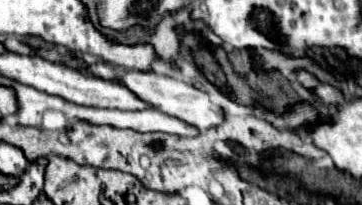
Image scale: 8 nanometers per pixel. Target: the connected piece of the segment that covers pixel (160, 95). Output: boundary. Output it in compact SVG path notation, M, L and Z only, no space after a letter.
M95 63L95 65L89 65L89 73L95 75L95 77L103 77L103 79L109 79L109 81L119 81L121 85L129 87L139 99L143 99L145 103L153 105L155 109L167 113L167 115L173 115L173 117L179 117L181 121L197 127L199 131L207 131L211 127L217 127L223 123L223 109L219 105L215 105L209 95L205 91L199 91L195 89L193 85L187 85L179 79L173 79L173 77L167 77L167 75L161 75L161 73L155 73L155 71L149 71L149 73L143 73L143 71L117 71L113 65L109 63Z

